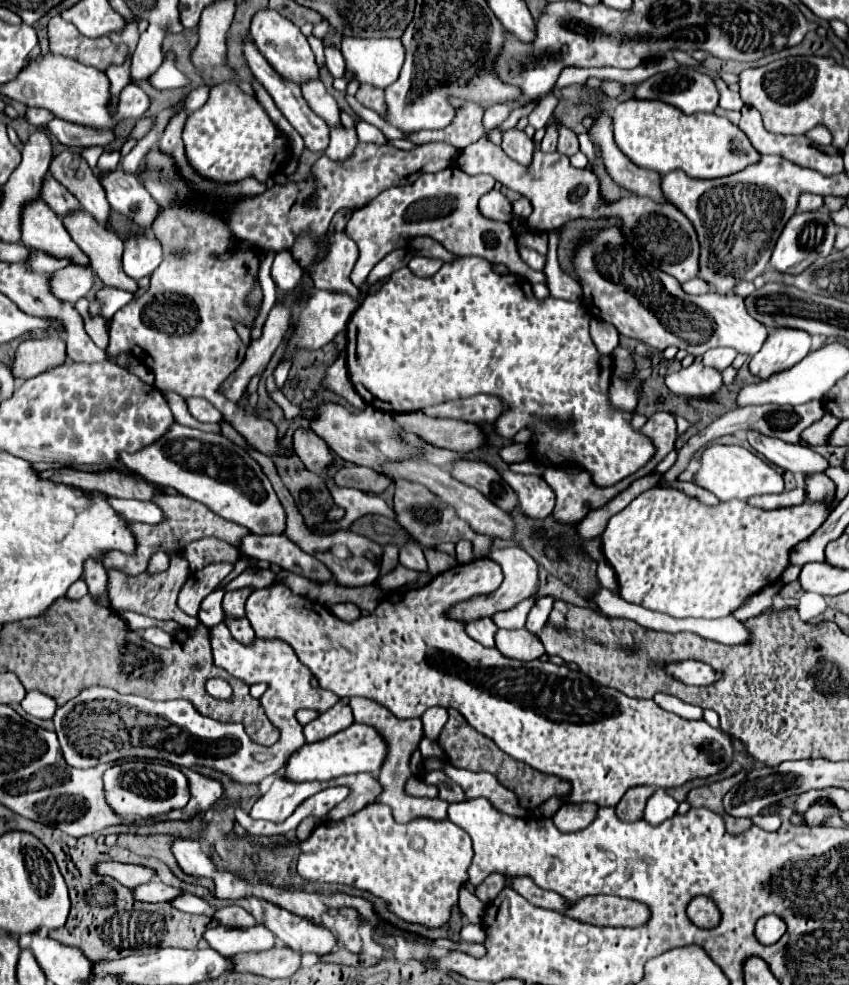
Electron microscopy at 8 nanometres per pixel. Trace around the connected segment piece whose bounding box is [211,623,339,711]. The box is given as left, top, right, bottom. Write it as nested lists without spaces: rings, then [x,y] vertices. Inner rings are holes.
[[[219,623],[211,629],[211,647],[217,667],[223,667],[229,675],[245,681],[247,685],[267,683],[269,685],[267,691],[273,691],[277,699],[297,699],[297,709],[301,707],[313,711],[327,711],[339,701],[339,697],[333,695],[331,691],[311,685],[311,671],[299,663],[293,647],[289,647],[289,643],[281,643],[281,639],[257,639],[257,643],[245,645],[231,635],[225,623]],[[253,653],[261,655],[261,659],[265,661],[261,661],[259,657],[251,657]]]

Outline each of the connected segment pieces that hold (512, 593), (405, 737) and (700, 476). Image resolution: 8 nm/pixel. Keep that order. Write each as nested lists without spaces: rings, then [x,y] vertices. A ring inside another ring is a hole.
[[[507,547],[507,549],[499,549],[499,551],[493,551],[491,553],[491,559],[495,559],[504,575],[504,580],[497,591],[489,595],[478,595],[469,599],[469,601],[463,601],[459,605],[453,607],[453,611],[449,611],[449,615],[453,619],[463,619],[465,623],[473,621],[473,619],[479,619],[479,617],[491,617],[495,615],[497,611],[507,611],[511,607],[515,607],[521,599],[533,595],[539,587],[539,579],[537,579],[537,561],[521,547]]]
[[[351,697],[349,707],[353,709],[355,721],[357,723],[365,723],[369,727],[373,727],[383,739],[385,743],[389,743],[389,755],[385,755],[385,763],[381,765],[379,771],[379,783],[383,785],[383,793],[377,797],[379,803],[389,805],[393,811],[393,819],[397,823],[407,823],[413,817],[431,817],[431,819],[447,819],[447,807],[449,803],[445,803],[443,799],[423,799],[423,797],[411,797],[403,791],[405,785],[405,777],[413,775],[409,769],[409,757],[411,753],[417,749],[419,741],[423,739],[423,725],[421,719],[395,719],[393,713],[389,713],[385,707],[381,707],[379,703],[365,699],[365,697]]]
[[[709,445],[701,455],[701,467],[695,473],[693,483],[711,491],[719,501],[729,501],[729,499],[747,501],[753,495],[783,491],[783,477],[769,463],[765,463],[745,447],[737,447],[737,445]]]

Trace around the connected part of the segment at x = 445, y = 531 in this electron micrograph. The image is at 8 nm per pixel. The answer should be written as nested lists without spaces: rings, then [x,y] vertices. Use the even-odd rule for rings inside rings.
[[[397,481],[395,483],[395,513],[397,521],[423,545],[423,547],[433,547],[445,541],[457,543],[461,539],[469,539],[473,543],[473,555],[487,557],[489,551],[493,551],[493,541],[485,541],[485,535],[479,535],[473,531],[461,517],[457,517],[455,509],[449,507],[445,501],[441,501],[437,495],[433,495],[427,487],[411,481]]]

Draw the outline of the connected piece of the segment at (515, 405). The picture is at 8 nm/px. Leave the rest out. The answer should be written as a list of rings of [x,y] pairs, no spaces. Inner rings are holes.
[[[457,257],[451,263],[443,263],[443,267],[427,279],[403,267],[375,293],[369,293],[347,323],[345,351],[349,377],[367,405],[389,413],[421,411],[479,393],[499,395],[511,405],[497,421],[497,429],[501,429],[503,437],[513,437],[521,427],[533,425],[537,431],[531,445],[535,463],[545,467],[565,463],[579,465],[591,473],[597,485],[609,487],[643,467],[653,457],[655,447],[647,437],[631,429],[631,413],[609,407],[607,391],[613,363],[611,357],[597,355],[589,337],[589,321],[591,315],[579,301],[555,297],[537,301],[531,283],[517,275],[497,275],[491,263],[479,257]],[[545,419],[557,419],[559,423],[571,419],[573,427],[555,431]]]

